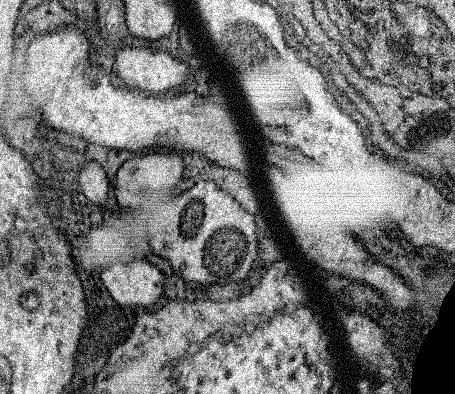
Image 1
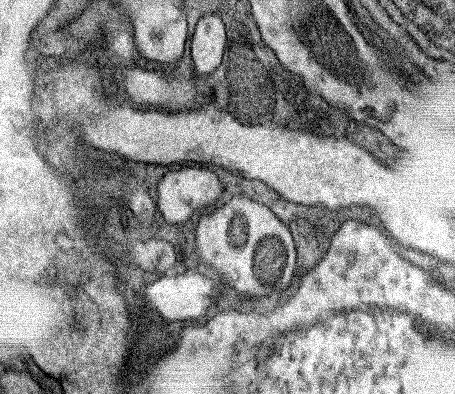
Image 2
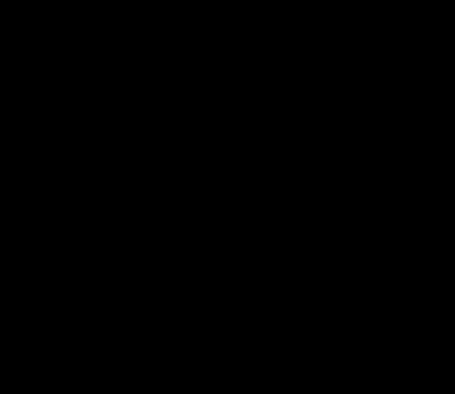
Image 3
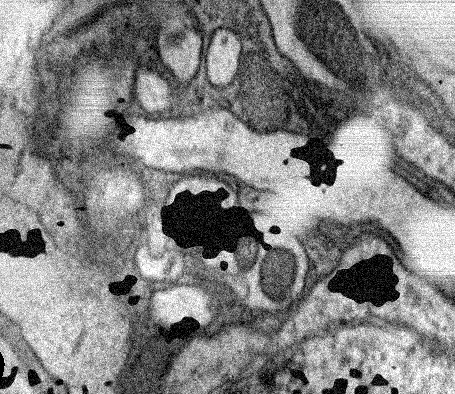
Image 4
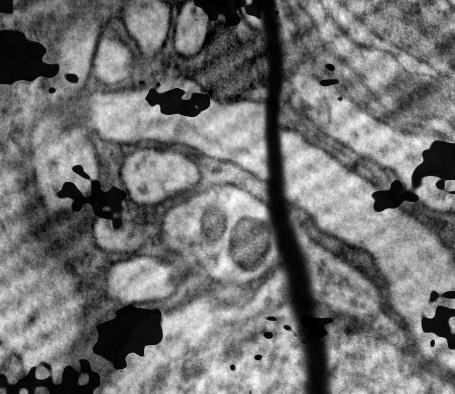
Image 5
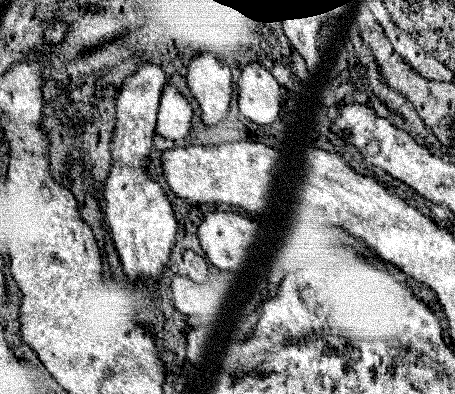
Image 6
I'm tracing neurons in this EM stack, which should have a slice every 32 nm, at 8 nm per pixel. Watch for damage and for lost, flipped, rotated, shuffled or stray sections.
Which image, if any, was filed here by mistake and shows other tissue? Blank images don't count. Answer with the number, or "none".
none

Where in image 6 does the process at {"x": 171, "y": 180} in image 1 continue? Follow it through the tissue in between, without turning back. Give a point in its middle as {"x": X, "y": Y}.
{"x": 237, "y": 243}

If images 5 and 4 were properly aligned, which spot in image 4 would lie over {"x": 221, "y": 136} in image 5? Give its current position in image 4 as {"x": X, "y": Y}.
{"x": 261, "y": 165}

